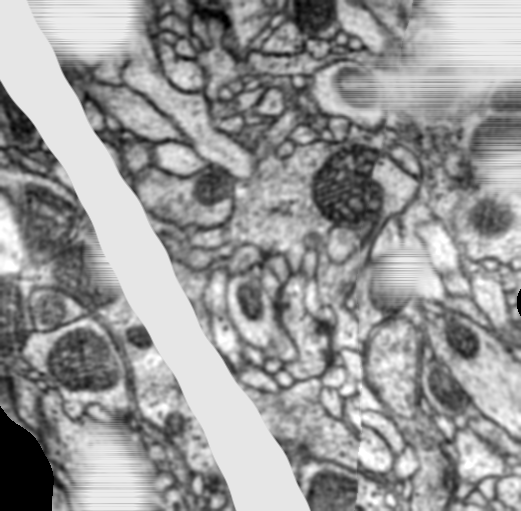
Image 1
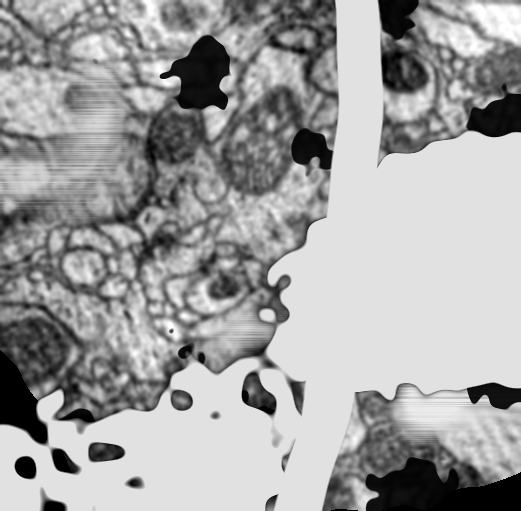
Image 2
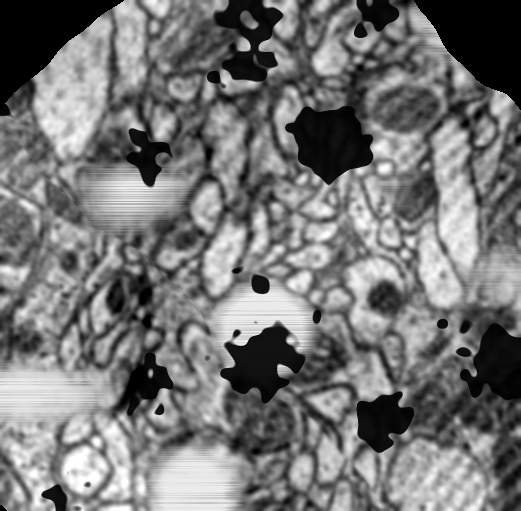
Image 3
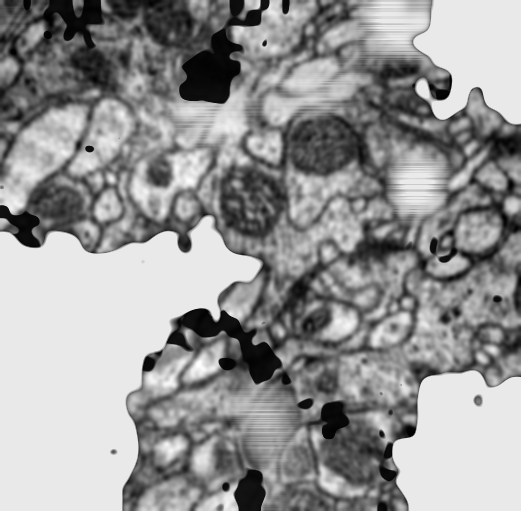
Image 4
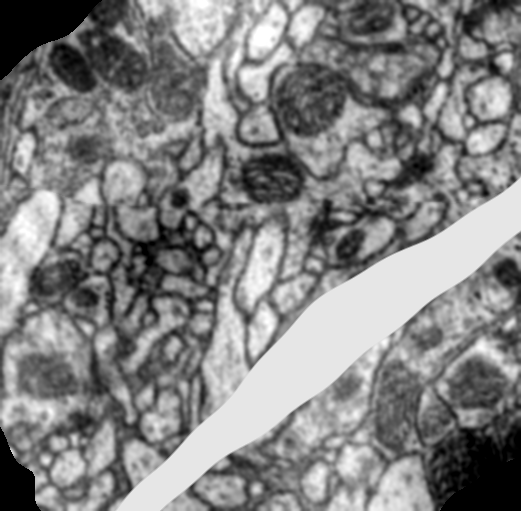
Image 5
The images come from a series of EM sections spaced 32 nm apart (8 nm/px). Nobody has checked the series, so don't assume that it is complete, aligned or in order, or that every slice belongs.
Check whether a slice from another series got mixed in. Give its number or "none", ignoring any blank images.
none

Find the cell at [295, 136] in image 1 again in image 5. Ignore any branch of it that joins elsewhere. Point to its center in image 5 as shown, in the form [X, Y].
[202, 236]

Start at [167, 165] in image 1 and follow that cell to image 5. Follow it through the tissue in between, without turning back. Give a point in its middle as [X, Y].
[262, 327]

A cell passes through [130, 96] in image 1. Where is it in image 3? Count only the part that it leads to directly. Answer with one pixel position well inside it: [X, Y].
[225, 130]

